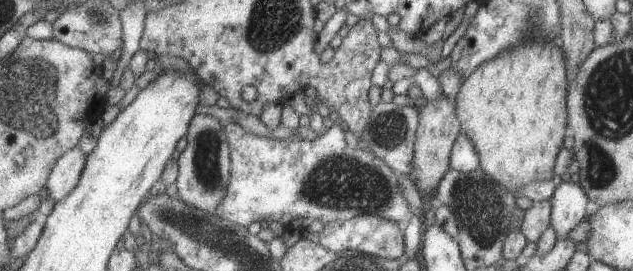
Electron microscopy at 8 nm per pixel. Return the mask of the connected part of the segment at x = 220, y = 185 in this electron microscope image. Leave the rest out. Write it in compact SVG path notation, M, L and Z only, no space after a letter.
M198 112L191 123L187 135L186 149L179 155L180 175L176 187L178 197L189 206L202 208L207 213L216 213L217 207L227 197L231 180L231 143L229 142L224 121L212 114Z

